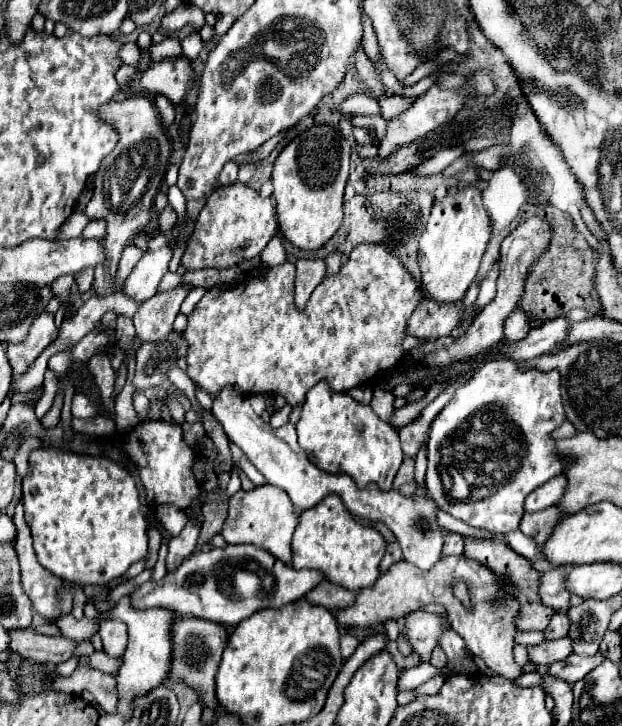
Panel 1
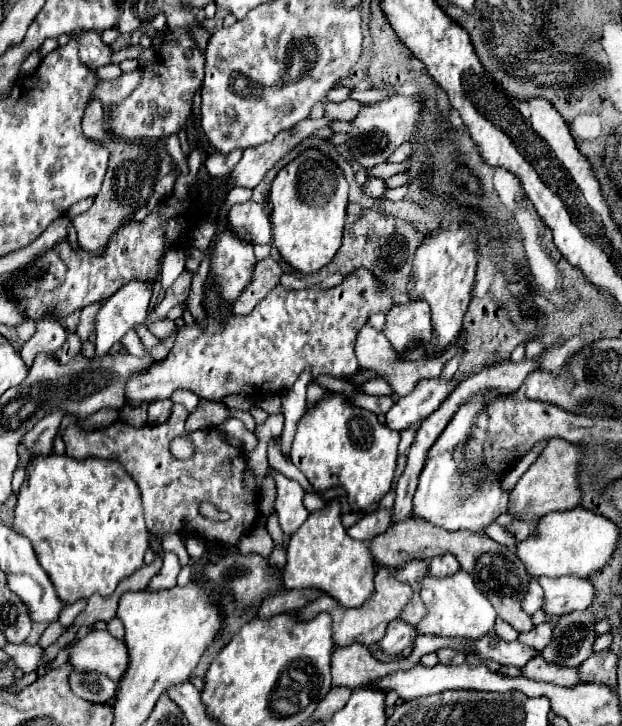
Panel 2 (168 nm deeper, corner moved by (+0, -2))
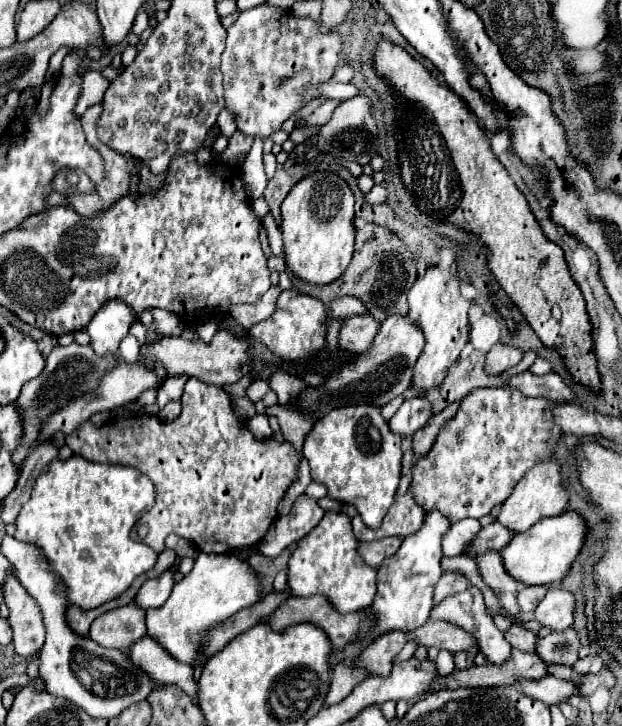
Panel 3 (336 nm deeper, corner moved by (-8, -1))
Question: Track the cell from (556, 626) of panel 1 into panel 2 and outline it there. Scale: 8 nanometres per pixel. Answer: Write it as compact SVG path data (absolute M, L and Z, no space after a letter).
M544 622L540 626L536 626L532 632L526 632L526 634L520 634L520 642L528 644L530 648L536 648L536 650L544 650L550 640L552 640L552 634L554 634L554 624L550 622Z

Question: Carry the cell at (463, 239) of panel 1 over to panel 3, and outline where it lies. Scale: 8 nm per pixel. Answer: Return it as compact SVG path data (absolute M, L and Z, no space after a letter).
M428 267L424 277L416 279L412 289L408 291L408 305L410 305L408 317L412 319L414 325L418 325L418 329L424 333L424 339L426 339L426 345L424 345L424 349L414 365L414 373L412 373L412 387L418 393L440 387L440 383L448 375L448 369L452 367L452 363L458 359L464 345L468 343L468 331L470 331L468 309L470 309L472 301L464 299L460 295L462 279L464 277L460 277L460 275L456 275L456 277L446 275L444 269L440 269L440 267Z

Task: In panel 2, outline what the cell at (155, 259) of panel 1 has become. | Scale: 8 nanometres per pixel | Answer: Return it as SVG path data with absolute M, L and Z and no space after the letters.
M132 280L104 302L96 316L96 354L108 354L130 328L146 320L152 290L152 280Z

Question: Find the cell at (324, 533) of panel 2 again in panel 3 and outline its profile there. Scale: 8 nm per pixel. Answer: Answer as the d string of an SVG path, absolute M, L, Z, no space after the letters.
M328 511L322 521L298 541L288 561L288 587L294 597L324 595L338 613L364 611L376 595L376 569L364 565L358 551L358 541L352 533L350 517Z

